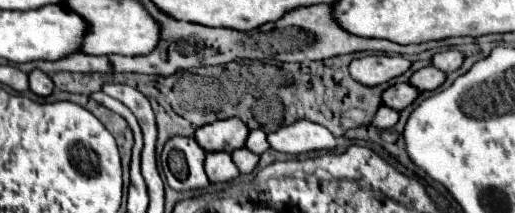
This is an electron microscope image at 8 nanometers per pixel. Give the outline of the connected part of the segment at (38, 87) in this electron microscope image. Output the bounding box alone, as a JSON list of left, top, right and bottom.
[29,70,53,96]

